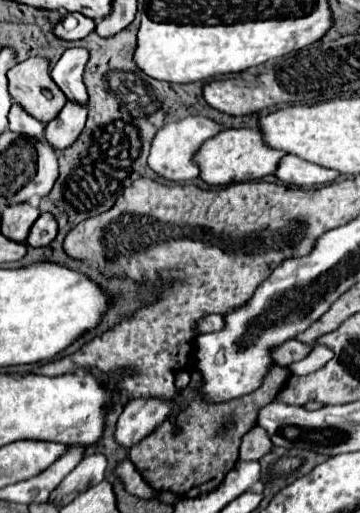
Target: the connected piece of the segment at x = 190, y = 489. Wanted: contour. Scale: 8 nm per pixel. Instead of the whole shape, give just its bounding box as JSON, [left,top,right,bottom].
[130,365,288,497]

